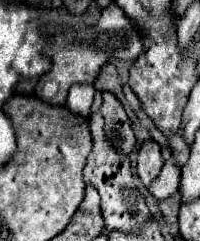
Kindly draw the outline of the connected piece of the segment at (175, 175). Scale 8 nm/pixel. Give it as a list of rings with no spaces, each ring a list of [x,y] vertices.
[[[169,159],[169,161],[163,165],[161,173],[157,175],[157,179],[153,181],[153,187],[149,187],[149,193],[151,193],[155,199],[167,199],[167,197],[171,197],[171,195],[177,191],[179,179],[181,179],[179,167],[175,167],[175,165],[173,165],[173,159]]]

